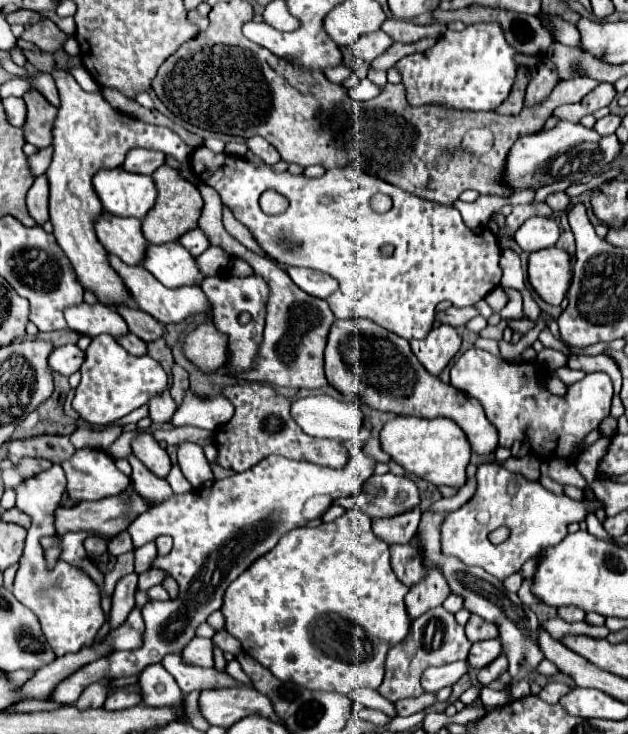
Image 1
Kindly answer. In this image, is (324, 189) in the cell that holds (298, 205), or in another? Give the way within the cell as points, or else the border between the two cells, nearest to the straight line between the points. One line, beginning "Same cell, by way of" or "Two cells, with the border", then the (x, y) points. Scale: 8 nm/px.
Same cell, by way of (311, 196)

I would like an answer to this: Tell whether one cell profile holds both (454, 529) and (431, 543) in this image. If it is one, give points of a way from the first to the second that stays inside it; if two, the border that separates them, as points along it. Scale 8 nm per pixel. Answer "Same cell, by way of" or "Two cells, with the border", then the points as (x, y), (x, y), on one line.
Two cells, with the border (476, 479), (476, 494), (458, 510), (451, 512), (444, 519), (440, 527), (441, 550), (447, 556), (456, 556), (468, 567), (481, 567), (488, 573)

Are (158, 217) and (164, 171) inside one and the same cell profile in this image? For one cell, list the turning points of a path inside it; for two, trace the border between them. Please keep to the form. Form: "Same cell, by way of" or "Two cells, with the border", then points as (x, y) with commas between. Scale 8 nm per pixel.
Same cell, by way of (163, 194)

